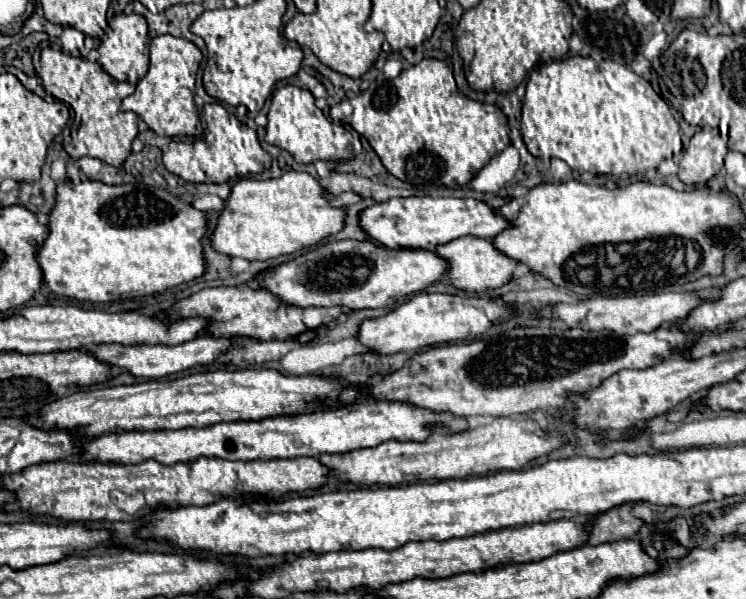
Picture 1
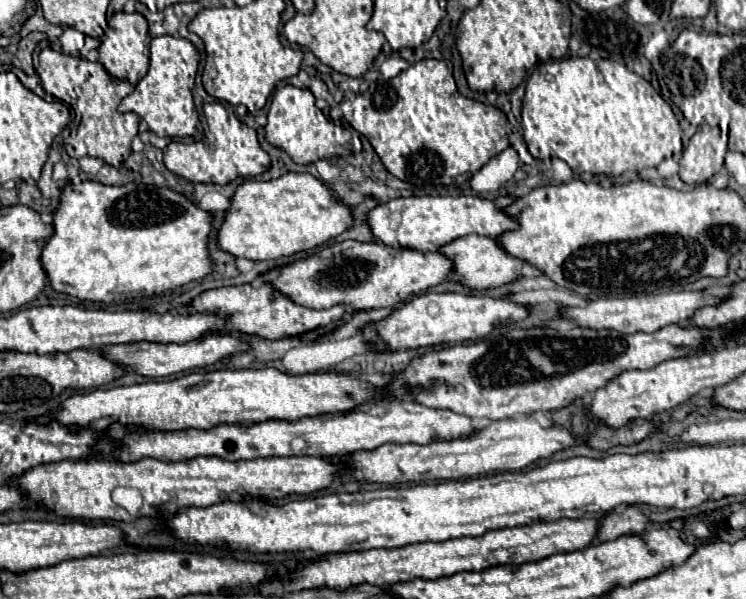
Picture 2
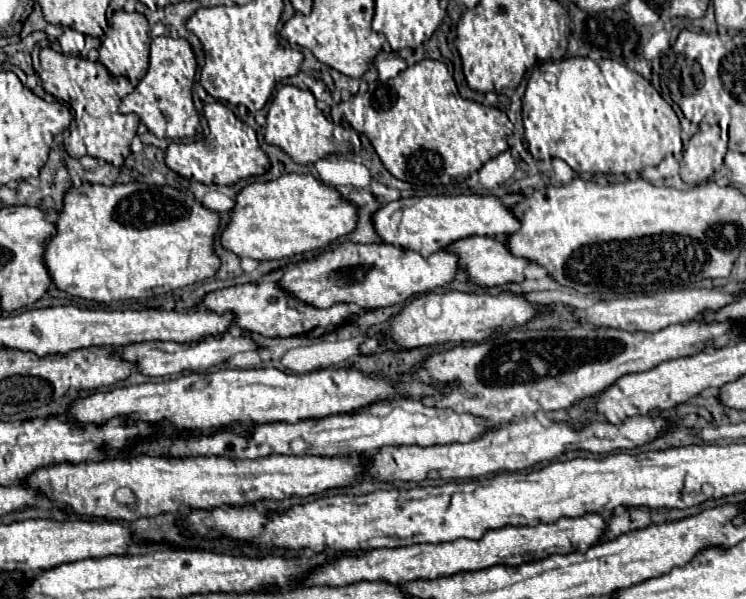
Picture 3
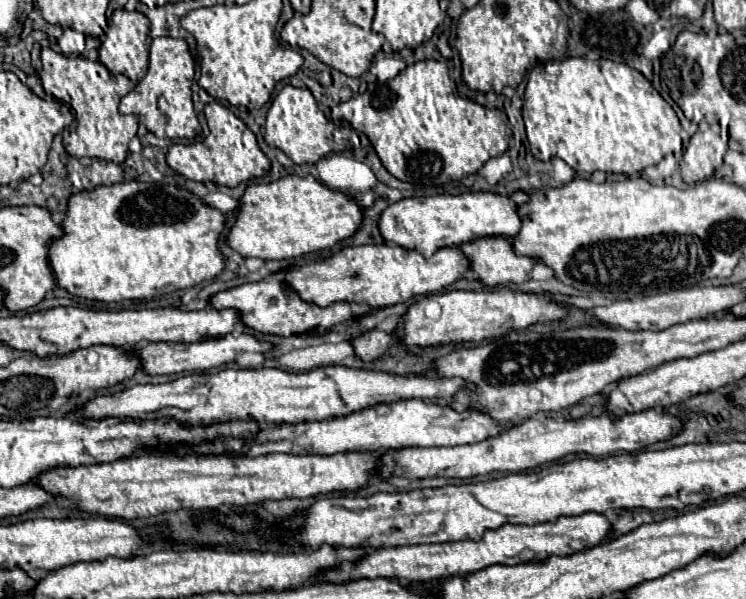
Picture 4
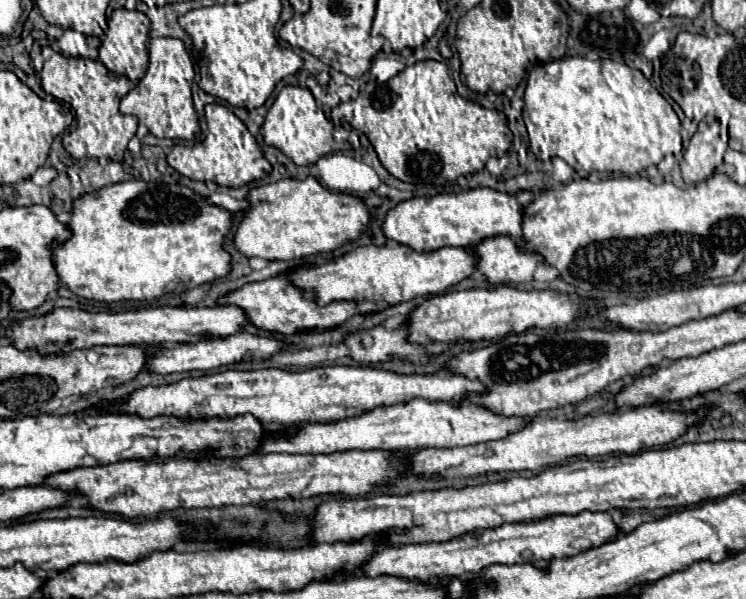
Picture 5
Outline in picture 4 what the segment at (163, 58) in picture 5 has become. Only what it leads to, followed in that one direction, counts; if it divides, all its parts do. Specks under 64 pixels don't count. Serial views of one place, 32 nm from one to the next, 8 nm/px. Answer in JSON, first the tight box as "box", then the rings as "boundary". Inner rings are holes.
{"box":[120,38,202,138],"boundary":[[[154,38],[149,48],[148,74],[138,82],[138,86],[126,94],[120,102],[122,114],[136,114],[140,124],[144,124],[158,138],[200,138],[202,128],[192,106],[192,82],[194,82],[194,58],[188,44],[182,38]]]}

